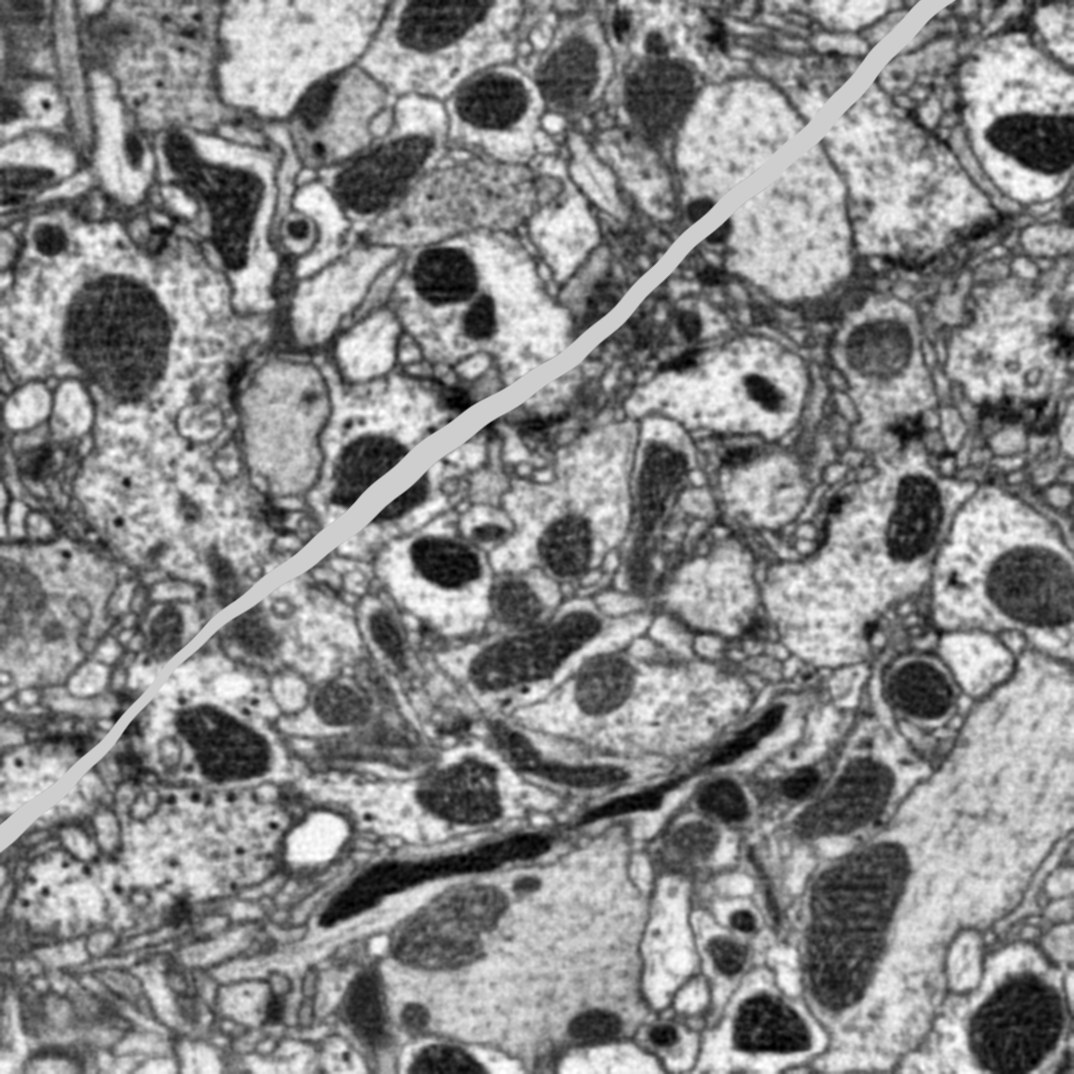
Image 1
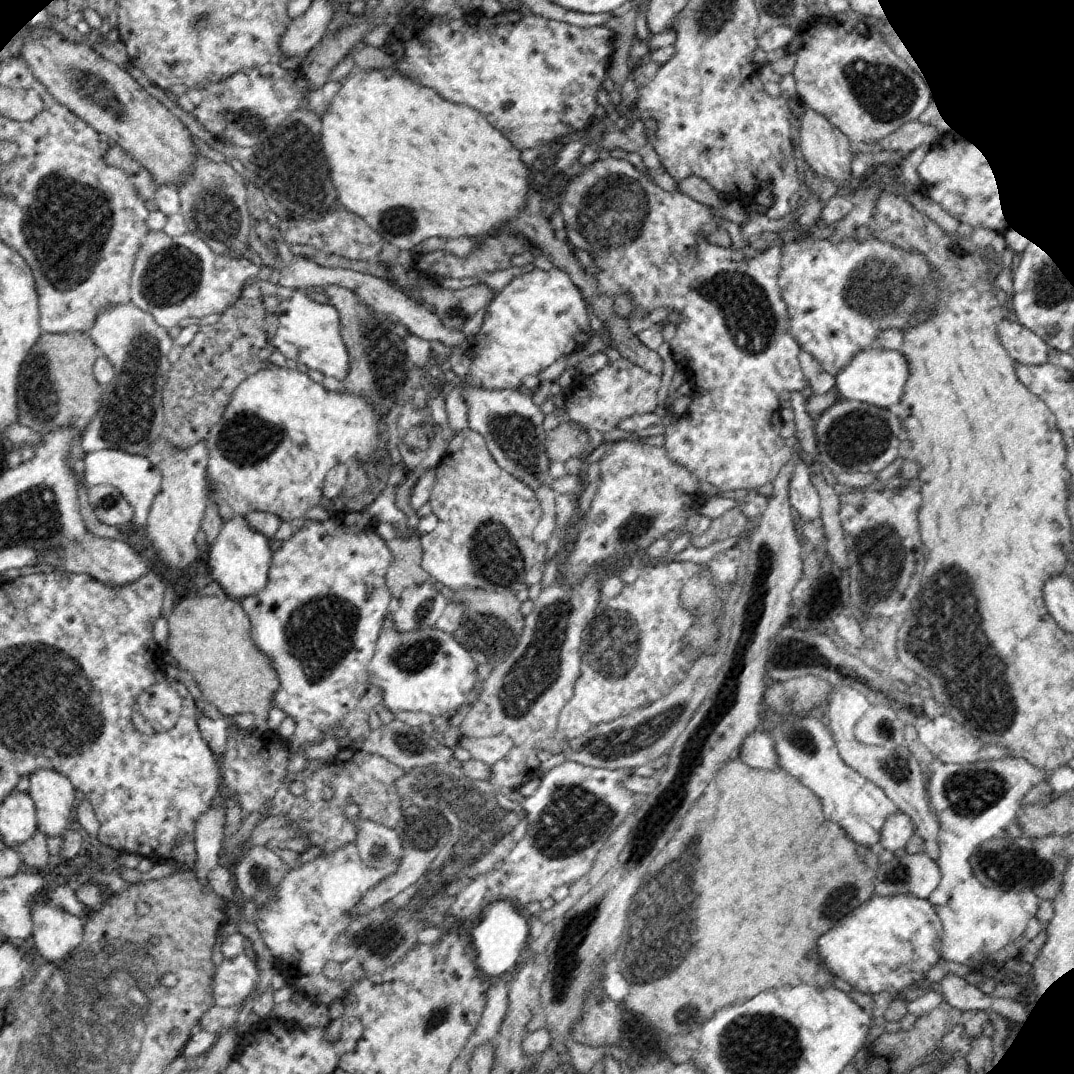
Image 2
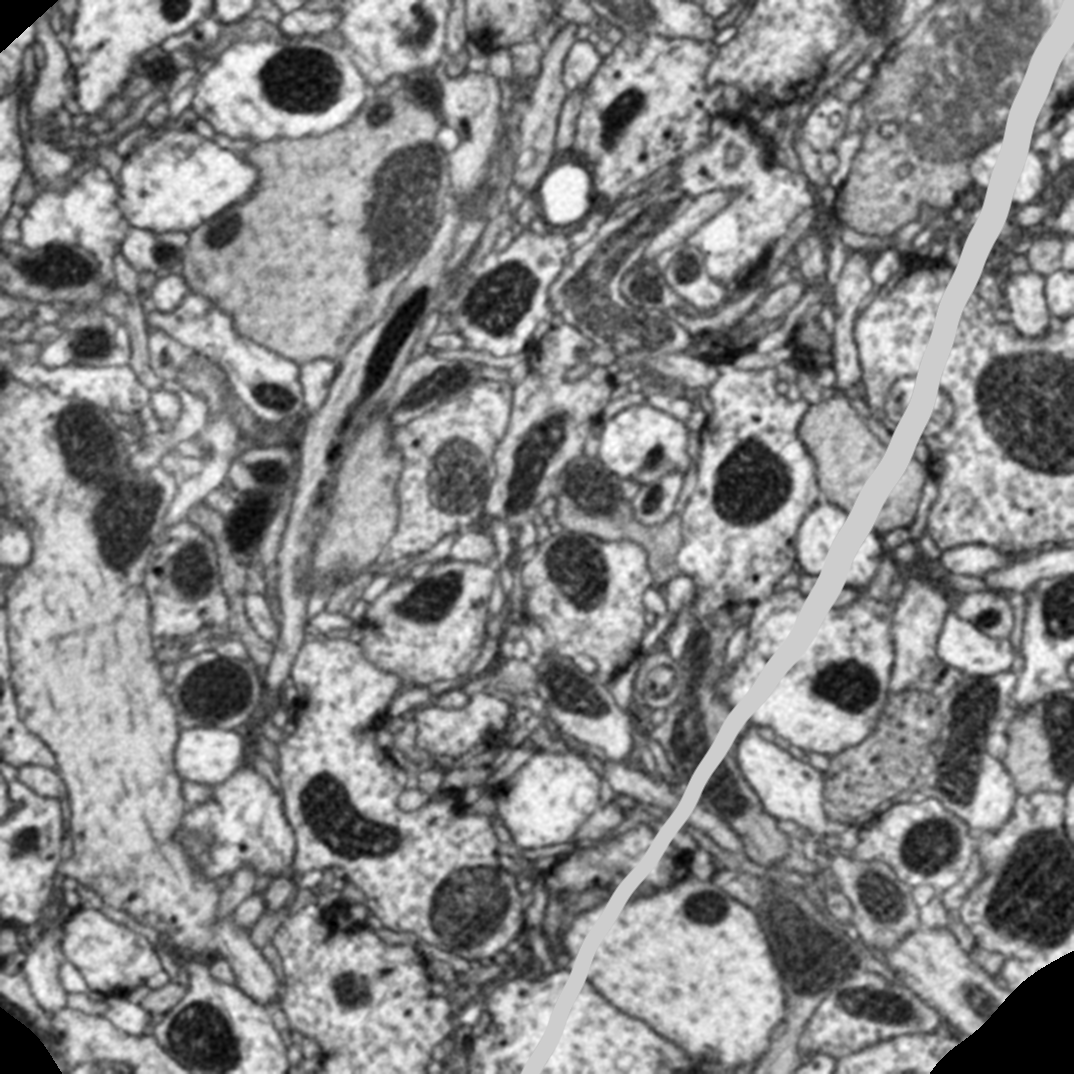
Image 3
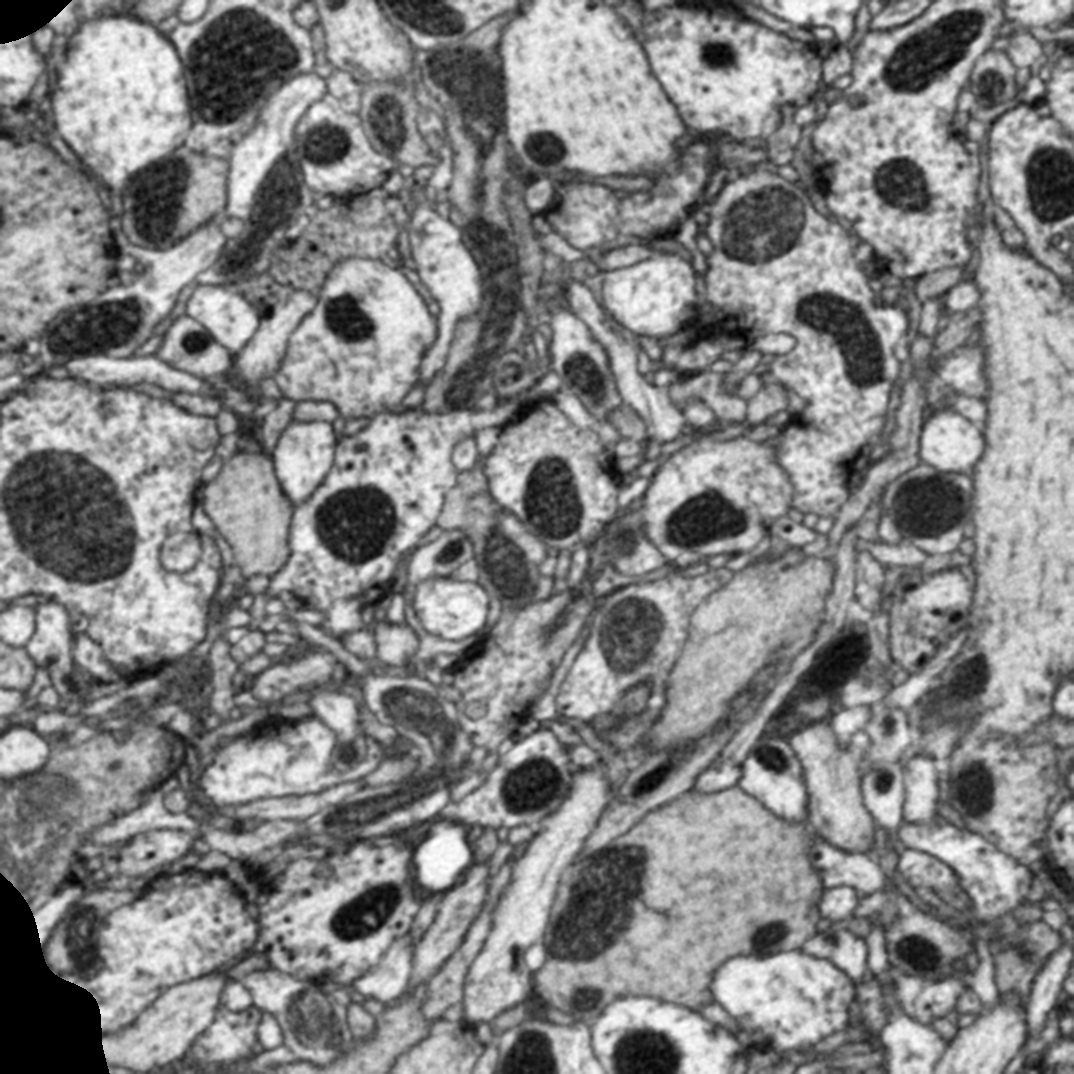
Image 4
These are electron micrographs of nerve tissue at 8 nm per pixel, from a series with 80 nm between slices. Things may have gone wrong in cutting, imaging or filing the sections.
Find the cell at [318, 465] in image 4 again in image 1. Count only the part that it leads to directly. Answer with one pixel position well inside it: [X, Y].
[368, 350]

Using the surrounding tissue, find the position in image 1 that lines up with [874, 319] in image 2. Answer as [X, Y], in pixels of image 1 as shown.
[1010, 610]

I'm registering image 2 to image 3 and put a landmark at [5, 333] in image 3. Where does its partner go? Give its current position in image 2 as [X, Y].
[1061, 803]

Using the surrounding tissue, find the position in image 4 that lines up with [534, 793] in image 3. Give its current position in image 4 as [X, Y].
[664, 307]

